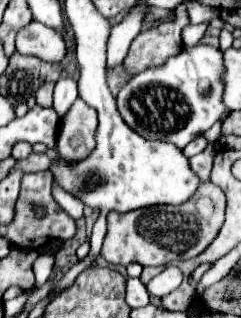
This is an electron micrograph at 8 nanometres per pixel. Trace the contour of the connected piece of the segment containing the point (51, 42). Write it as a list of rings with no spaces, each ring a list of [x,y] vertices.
[[[32,20],[30,26],[20,30],[16,38],[16,50],[20,54],[36,56],[44,62],[62,62],[66,56],[66,42],[52,28]]]

